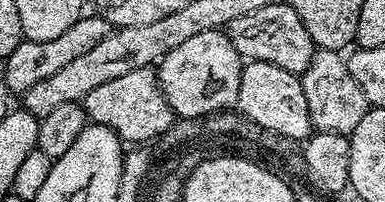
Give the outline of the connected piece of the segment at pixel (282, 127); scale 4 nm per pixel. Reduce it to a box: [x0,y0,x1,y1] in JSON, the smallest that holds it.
[238,61,313,141]

